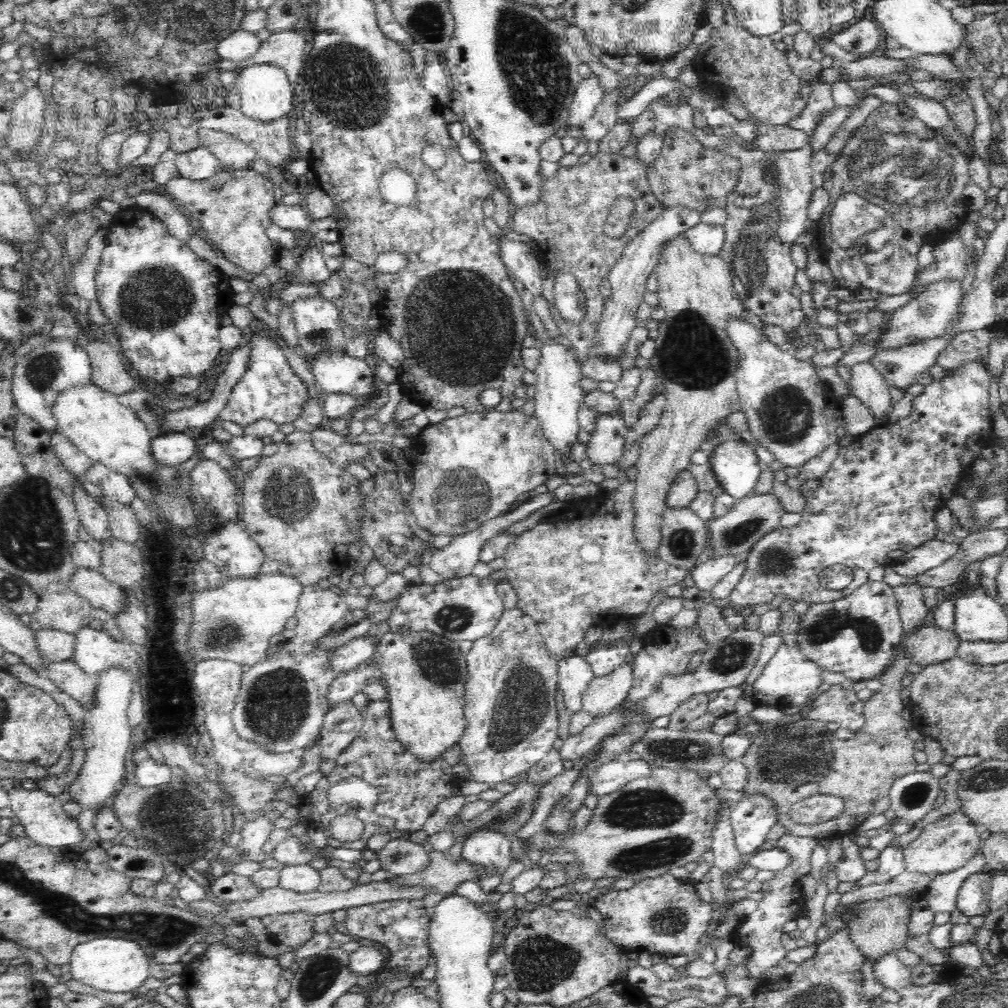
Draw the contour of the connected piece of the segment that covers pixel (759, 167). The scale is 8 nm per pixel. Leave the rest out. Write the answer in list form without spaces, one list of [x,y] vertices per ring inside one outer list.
[[[685,98],[673,110],[659,105],[658,101],[651,102],[647,108],[655,114],[659,126],[669,128],[676,125],[686,129],[702,146],[719,151],[724,149],[727,154],[738,159],[739,177],[727,197],[725,242],[719,257],[730,268],[733,286],[743,305],[753,310],[764,325],[778,327],[788,339],[796,339],[805,316],[801,300],[792,295],[798,272],[792,260],[792,246],[796,244],[798,236],[811,228],[808,212],[816,188],[812,183],[814,172],[810,167],[812,145],[788,152],[765,151],[760,148],[747,150],[738,145],[734,136],[732,139],[724,137],[723,131],[705,134],[700,127],[697,128],[693,124],[694,108],[686,104]]]

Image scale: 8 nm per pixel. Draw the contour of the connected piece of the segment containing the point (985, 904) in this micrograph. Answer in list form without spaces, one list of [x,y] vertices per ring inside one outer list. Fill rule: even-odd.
[[[974,873],[966,877],[958,891],[956,910],[968,917],[989,912],[991,882],[989,873]]]

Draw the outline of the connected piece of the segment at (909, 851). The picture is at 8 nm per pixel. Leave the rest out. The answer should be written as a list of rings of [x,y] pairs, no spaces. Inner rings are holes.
[[[954,812],[940,820],[928,824],[921,830],[921,834],[903,849],[903,863],[906,872],[916,875],[930,873],[948,873],[964,866],[974,853],[981,848],[980,829],[972,825],[970,820],[959,812]]]

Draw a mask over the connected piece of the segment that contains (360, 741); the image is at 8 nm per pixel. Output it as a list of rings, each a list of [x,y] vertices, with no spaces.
[[[387,700],[370,701],[368,706],[361,709],[364,720],[360,735],[336,758],[337,766],[334,772],[319,780],[309,793],[312,796],[313,819],[316,826],[324,830],[336,810],[328,801],[330,788],[344,778],[357,776],[377,790],[377,803],[370,809],[370,816],[362,816],[364,831],[358,840],[344,842],[342,846],[361,849],[374,834],[388,834],[394,830],[414,833],[423,828],[426,820],[436,811],[438,804],[452,796],[454,786],[460,782],[453,773],[453,766],[444,758],[438,762],[424,761],[406,749],[395,740],[390,723],[390,705]]]

